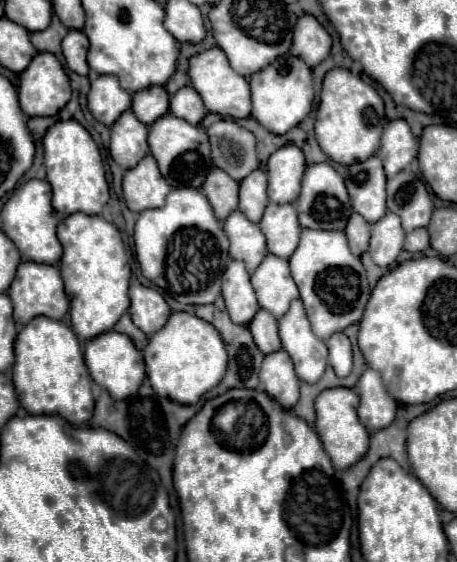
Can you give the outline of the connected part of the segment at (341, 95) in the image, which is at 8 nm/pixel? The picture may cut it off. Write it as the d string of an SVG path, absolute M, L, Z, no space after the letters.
M333 68L325 74L323 90L321 90L321 102L319 102L319 110L317 110L317 122L315 122L315 136L317 136L321 150L333 162L343 164L343 166L351 166L353 162L363 162L365 158L371 158L379 148L379 138L383 134L385 124L387 124L387 118L385 118L383 100L371 84L363 82L359 76L351 74L345 68Z

